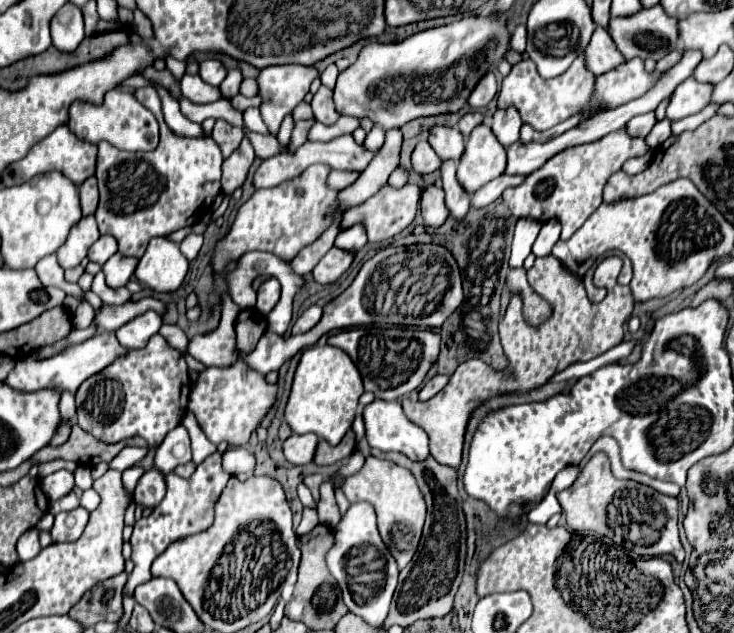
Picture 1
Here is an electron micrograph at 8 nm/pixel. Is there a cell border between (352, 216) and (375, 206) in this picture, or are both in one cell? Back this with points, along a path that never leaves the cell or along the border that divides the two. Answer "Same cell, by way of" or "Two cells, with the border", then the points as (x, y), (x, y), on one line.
Same cell, by way of (363, 210)

